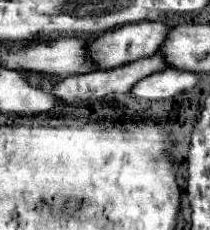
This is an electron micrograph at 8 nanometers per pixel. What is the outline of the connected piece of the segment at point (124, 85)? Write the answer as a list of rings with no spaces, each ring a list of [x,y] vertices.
[[[156,51],[156,55],[150,55],[148,59],[138,59],[136,63],[124,63],[124,67],[112,67],[112,71],[92,71],[92,73],[84,73],[84,75],[66,77],[64,81],[60,79],[54,85],[52,93],[70,105],[84,105],[84,103],[102,99],[110,93],[128,93],[128,91],[132,91],[136,81],[152,75],[152,71],[162,71],[164,67],[168,67],[168,65],[160,59],[160,51]]]

